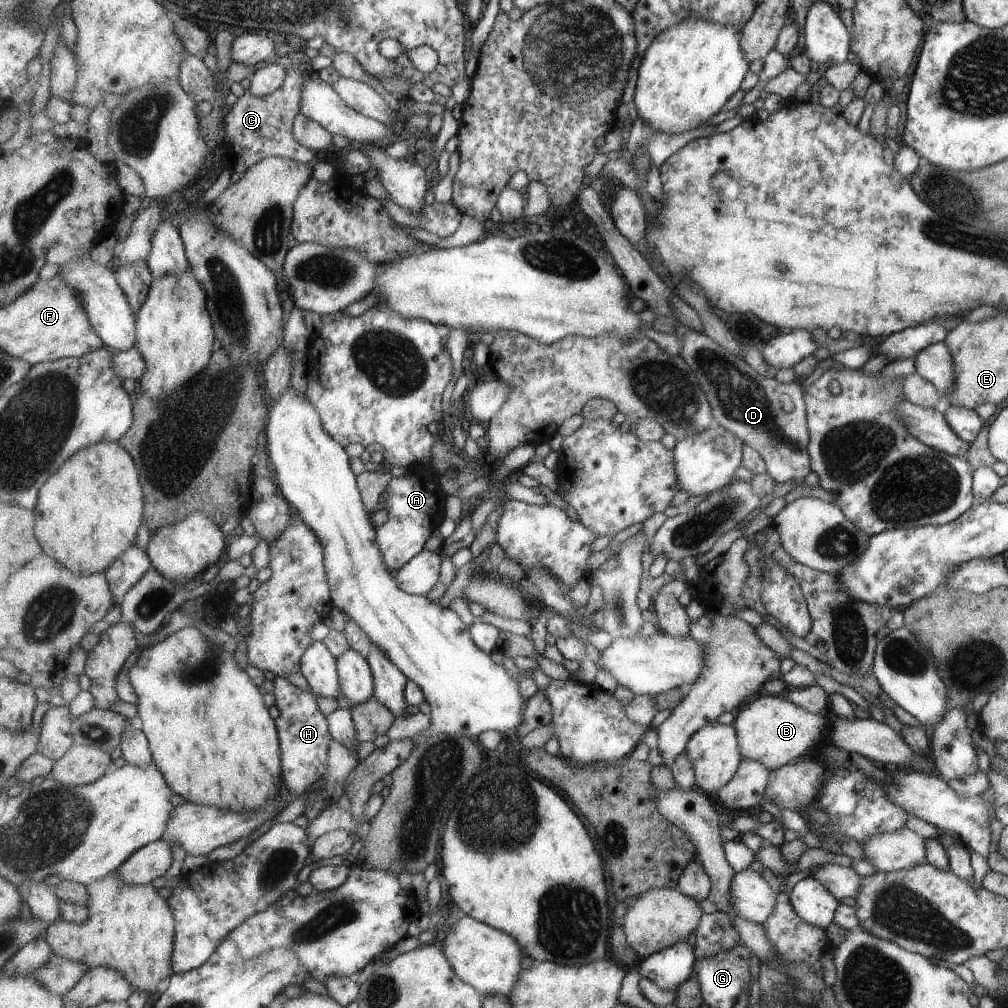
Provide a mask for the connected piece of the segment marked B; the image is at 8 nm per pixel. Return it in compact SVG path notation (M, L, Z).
M759 696L733 722L744 759L759 761L770 772L809 754L817 744L827 741L829 720L825 714L807 712L785 697Z

